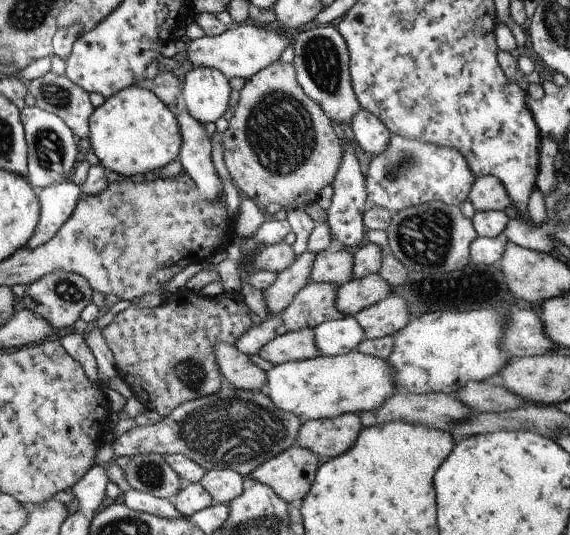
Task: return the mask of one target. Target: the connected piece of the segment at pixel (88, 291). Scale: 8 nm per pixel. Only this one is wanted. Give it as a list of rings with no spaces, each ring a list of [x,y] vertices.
[[[56,270],[56,272],[47,274],[42,279],[26,286],[20,307],[34,312],[36,316],[40,316],[44,320],[48,320],[48,324],[57,331],[60,328],[72,326],[90,300],[92,300],[92,288],[90,288],[90,282],[86,278],[73,272]]]

